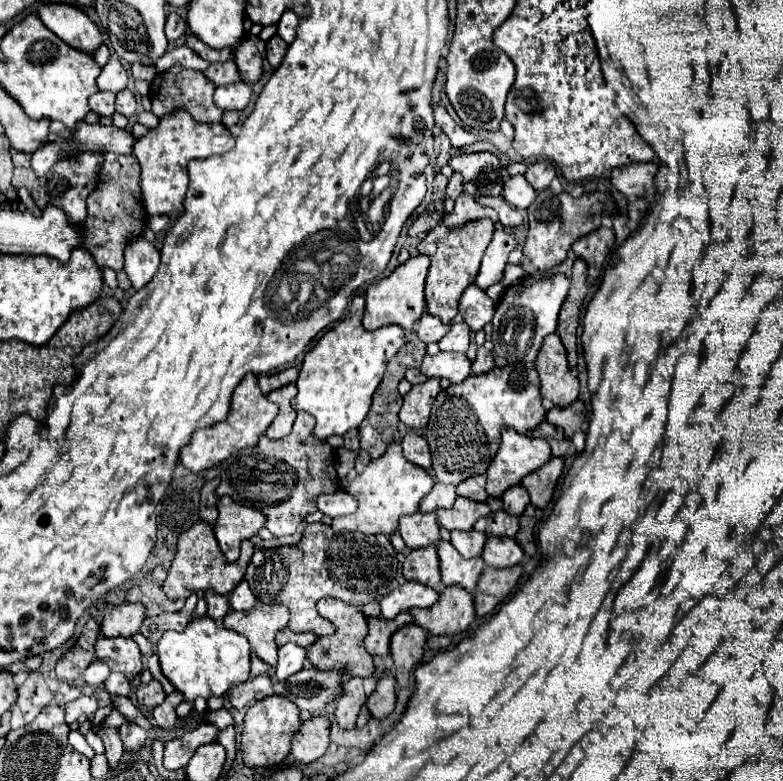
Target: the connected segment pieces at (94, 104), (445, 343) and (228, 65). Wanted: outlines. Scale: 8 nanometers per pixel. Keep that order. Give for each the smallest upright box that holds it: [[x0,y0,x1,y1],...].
[[89,92,115,118],[439,322,471,352],[207,60,241,86]]

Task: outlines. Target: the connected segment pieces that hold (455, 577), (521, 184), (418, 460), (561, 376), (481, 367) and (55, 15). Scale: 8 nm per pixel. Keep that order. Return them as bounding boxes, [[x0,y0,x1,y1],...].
[[437,540,485,592],[503,174,535,208],[401,432,431,470],[535,332,579,406],[471,346,495,374],[37,2,103,52]]

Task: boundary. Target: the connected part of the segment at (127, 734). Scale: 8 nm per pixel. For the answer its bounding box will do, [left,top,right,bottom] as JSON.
[119,724,145,754]

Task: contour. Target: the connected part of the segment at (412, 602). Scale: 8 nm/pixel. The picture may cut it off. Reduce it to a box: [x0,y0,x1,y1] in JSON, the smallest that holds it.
[381,582,439,620]

